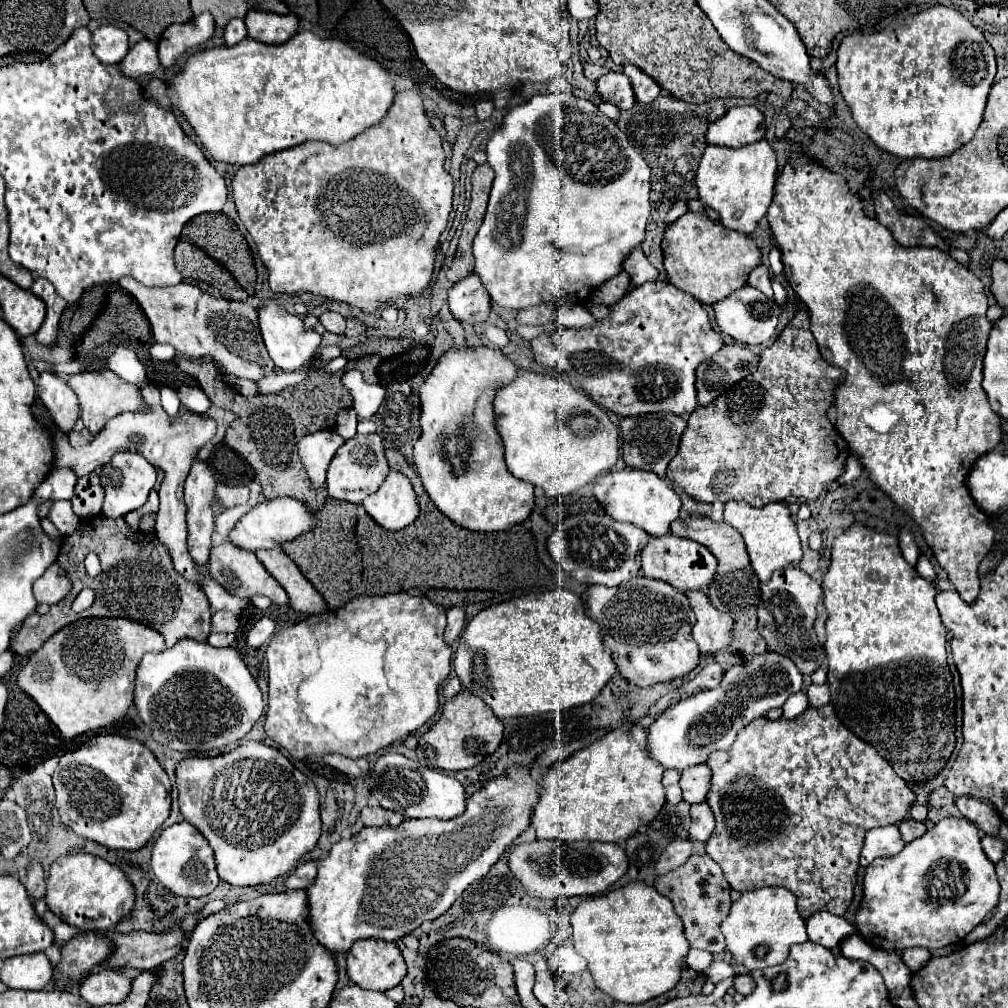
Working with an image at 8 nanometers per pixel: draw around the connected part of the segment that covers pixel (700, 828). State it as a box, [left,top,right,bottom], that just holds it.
[690,802,714,844]

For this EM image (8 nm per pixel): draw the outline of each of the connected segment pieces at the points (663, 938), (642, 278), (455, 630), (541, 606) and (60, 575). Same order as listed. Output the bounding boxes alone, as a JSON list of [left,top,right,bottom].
[[570,882,690,1004],[624,248,659,288],[444,608,464,644],[454,588,616,720],[34,562,72,604]]

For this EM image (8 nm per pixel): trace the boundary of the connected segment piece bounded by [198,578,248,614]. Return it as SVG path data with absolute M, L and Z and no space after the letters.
M212 578L210 580L206 580L206 584L198 584L202 590L204 590L204 594L208 596L208 600L210 600L210 606L212 606L212 610L216 612L216 610L230 610L230 612L236 612L236 614L240 614L244 608L246 608L246 600L240 600L240 598L236 598L236 596L232 596L232 594L228 594L222 586L218 586Z

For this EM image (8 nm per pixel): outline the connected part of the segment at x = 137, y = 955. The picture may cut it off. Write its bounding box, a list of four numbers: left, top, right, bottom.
[106,928,186,972]

